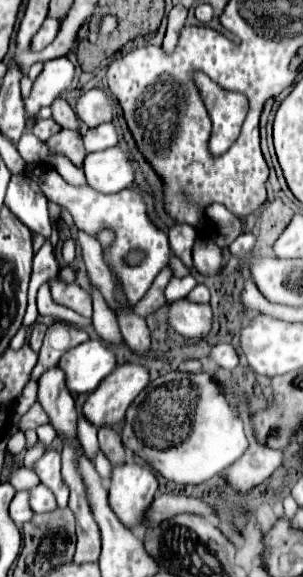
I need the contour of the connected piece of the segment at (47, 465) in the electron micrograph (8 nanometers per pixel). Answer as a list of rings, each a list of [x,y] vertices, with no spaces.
[[[50,448],[50,450],[34,464],[32,470],[38,474],[40,482],[46,484],[46,486],[54,492],[58,506],[60,506],[60,508],[66,508],[66,504],[68,504],[68,488],[66,488],[66,484],[64,484],[64,480],[62,480],[62,474],[60,474],[60,452],[54,450],[54,448]]]

